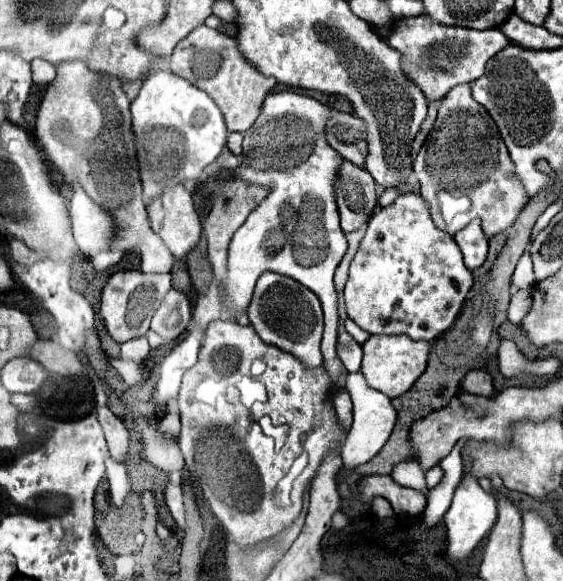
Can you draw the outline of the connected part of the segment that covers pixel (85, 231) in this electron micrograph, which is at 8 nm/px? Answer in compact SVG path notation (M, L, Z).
M73 185L75 193L71 197L71 225L77 247L85 257L107 251L113 237L111 217L95 205L79 185Z

